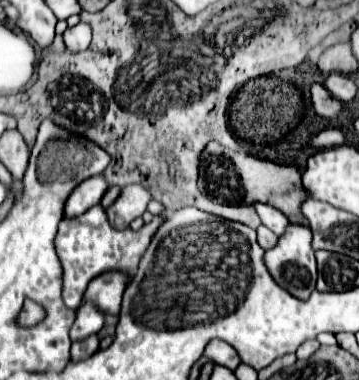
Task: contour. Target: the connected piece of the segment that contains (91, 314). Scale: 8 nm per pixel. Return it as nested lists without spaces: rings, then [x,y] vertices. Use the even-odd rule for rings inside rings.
[[[85,303],[79,307],[75,323],[71,327],[71,341],[81,341],[87,339],[89,335],[99,333],[99,329],[103,327],[103,313],[93,305],[93,303]]]

